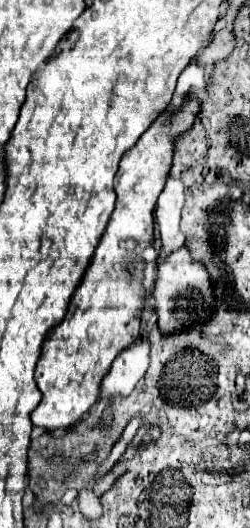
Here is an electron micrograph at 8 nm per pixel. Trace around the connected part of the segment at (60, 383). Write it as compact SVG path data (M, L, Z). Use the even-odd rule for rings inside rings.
M185 98L179 104L171 124L151 124L151 128L121 160L115 174L115 212L93 254L83 282L69 302L65 318L49 330L41 346L41 356L35 368L35 382L43 392L43 400L31 414L35 426L45 430L59 430L79 422L95 402L99 382L109 370L113 358L139 336L139 312L147 294L143 286L143 270L147 262L141 258L141 252L155 242L153 208L165 186L165 176L173 158L173 142L181 132L191 128L197 112L199 102ZM121 240L135 240L135 246L123 248Z

